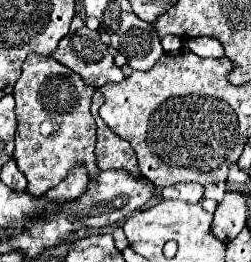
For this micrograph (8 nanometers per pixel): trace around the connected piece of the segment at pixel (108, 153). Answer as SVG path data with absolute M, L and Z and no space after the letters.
M97 90L91 104L91 114L97 122L97 160L101 170L129 170L133 174L137 172L137 158L131 148L131 144L123 138L119 138L99 116L99 108L103 106L103 94Z

